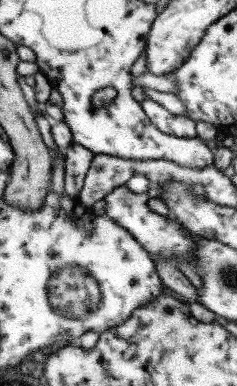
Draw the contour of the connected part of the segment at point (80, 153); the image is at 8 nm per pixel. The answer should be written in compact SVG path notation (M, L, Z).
M76 143L64 147L62 152L64 193L68 194L68 198L74 198L82 186L83 178L95 154Z

